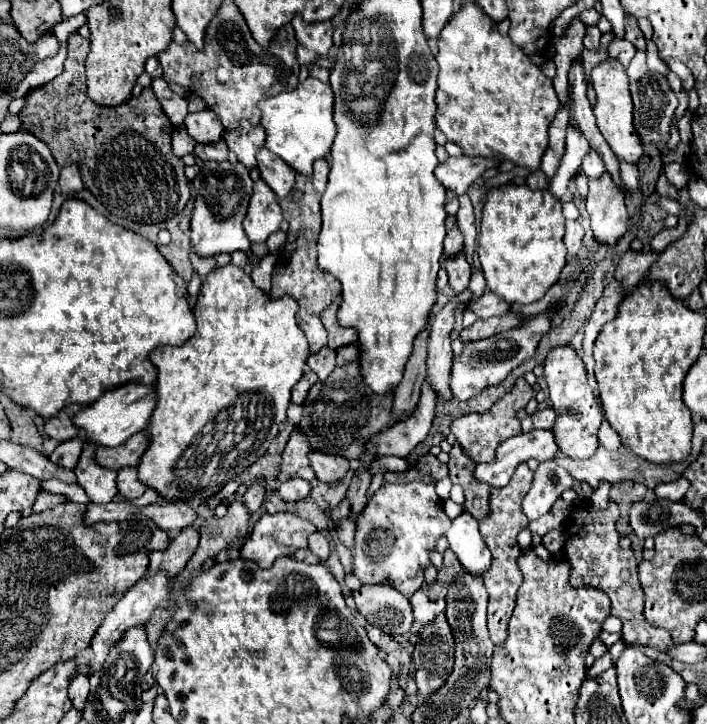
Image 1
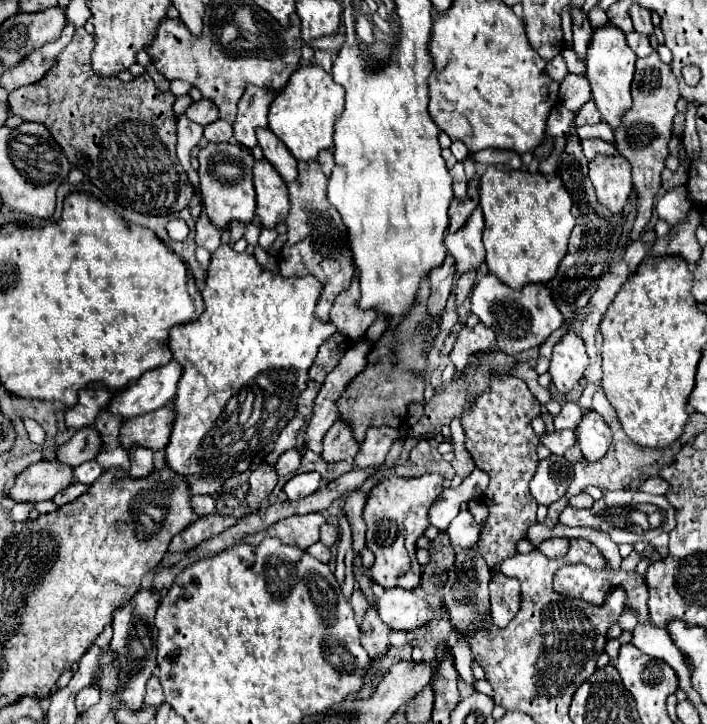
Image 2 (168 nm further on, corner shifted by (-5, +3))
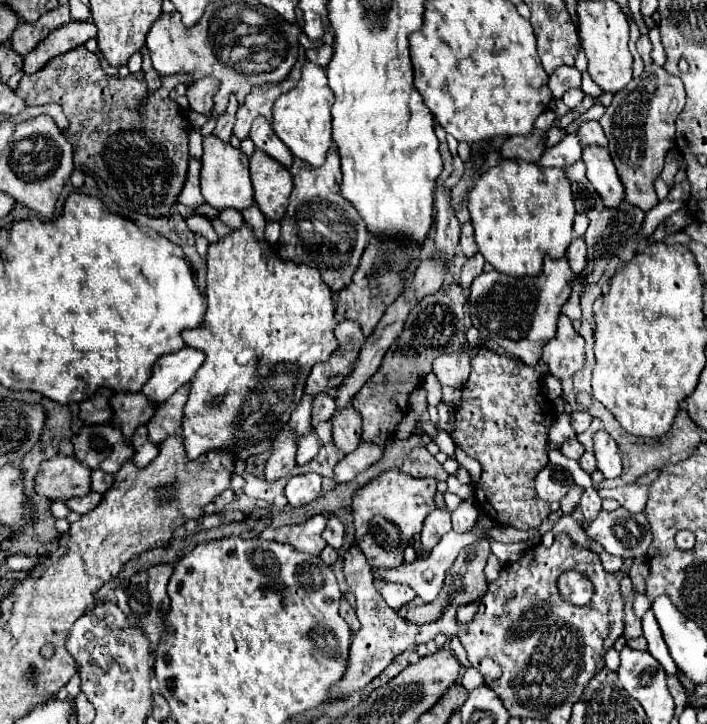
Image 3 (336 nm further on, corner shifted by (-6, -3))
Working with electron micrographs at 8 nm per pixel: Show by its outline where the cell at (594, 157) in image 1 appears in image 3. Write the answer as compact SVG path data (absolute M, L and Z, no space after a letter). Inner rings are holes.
M584 122L578 130L578 138L580 138L580 144L586 148L586 146L606 146L608 140L600 128L598 122Z

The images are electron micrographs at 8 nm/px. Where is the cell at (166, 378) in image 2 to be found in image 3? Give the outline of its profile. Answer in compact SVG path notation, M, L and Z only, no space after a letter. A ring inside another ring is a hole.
M182 348L174 354L162 356L152 370L152 376L142 388L142 394L150 400L150 404L158 406L168 400L178 388L188 384L196 370L202 366L204 354L194 348Z

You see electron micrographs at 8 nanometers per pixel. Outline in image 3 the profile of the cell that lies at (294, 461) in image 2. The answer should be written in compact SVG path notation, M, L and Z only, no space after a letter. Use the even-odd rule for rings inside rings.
M316 432L300 438L298 440L298 450L296 450L296 464L298 466L308 464L318 454L318 448L320 448L320 440L318 440Z

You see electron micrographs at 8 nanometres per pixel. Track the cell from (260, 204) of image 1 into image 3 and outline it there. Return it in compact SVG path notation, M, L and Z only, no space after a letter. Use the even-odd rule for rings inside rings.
M256 150L250 156L250 176L258 208L262 210L266 220L280 222L290 204L292 192L290 172L262 150Z

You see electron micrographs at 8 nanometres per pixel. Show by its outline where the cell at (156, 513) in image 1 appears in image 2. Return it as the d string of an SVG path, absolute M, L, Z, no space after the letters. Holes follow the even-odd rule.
M209 494L193 496L193 508L195 508L197 516L209 516L215 512L215 498Z

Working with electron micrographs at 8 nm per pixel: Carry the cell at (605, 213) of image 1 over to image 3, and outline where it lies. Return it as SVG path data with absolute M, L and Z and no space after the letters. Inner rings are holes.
M588 146L582 150L582 160L588 168L588 180L600 194L606 208L616 208L624 198L624 186L606 148Z

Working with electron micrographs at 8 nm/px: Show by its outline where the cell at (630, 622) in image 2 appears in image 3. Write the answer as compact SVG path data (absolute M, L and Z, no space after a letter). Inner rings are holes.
M636 592L636 596L634 596L634 602L632 602L632 610L634 610L634 614L638 616L638 618L642 618L644 616L644 612L650 608L650 602L648 602L648 598L644 596L644 594L640 594L640 592Z

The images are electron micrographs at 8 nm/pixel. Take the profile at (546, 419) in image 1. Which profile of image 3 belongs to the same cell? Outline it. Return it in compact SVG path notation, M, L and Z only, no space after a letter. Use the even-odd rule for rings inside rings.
M572 412L570 414L570 422L572 422L572 428L576 434L584 432L590 426L590 420L592 420L592 416L586 412Z

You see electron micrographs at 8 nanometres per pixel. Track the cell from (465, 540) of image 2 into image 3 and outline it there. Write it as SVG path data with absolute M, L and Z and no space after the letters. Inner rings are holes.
M474 498L464 500L462 506L456 512L452 512L452 526L460 534L470 532L474 528L476 520L478 520L478 508L476 508L476 500Z

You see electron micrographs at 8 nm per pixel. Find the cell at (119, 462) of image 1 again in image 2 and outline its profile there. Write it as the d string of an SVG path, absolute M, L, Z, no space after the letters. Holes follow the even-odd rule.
M167 404L149 416L137 416L137 420L125 420L121 426L121 444L131 448L133 444L145 446L153 452L163 450L169 442L169 432L173 428L173 406Z

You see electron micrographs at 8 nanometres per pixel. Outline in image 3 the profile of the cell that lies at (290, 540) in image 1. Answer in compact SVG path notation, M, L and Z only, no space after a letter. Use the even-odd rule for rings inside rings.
M314 516L302 524L294 524L294 526L282 526L276 530L266 530L268 538L282 542L282 544L290 544L300 552L318 556L322 552L322 548L326 546L326 542L322 540L322 530L326 526L326 518L324 516Z

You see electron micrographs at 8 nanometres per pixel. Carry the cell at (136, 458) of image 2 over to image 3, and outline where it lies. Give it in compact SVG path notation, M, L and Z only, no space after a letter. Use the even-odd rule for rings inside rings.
M140 426L134 436L132 436L132 446L134 446L134 456L132 456L132 462L138 466L138 468L144 468L148 466L156 456L158 456L158 446L154 446L152 442L148 442L146 438L146 428Z

